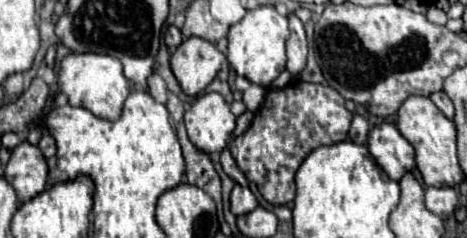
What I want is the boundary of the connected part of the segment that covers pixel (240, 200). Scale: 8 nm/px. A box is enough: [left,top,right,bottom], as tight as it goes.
[230,183,258,215]

